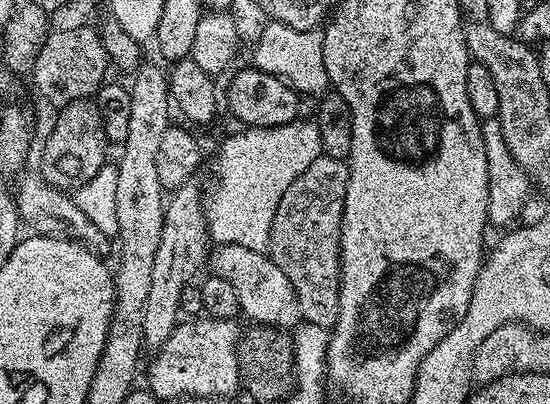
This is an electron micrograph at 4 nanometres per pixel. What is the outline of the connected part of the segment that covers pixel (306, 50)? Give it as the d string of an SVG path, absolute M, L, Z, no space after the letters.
M269 21L266 22L263 33L257 38L252 51L251 63L254 68L273 74L302 96L320 97L330 90L327 65L323 65L323 34L320 30L291 29L282 23Z

